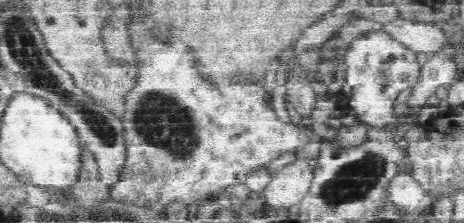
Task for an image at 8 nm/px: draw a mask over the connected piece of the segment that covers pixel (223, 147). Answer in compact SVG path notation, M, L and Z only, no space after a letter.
M130 16L126 34L134 46L138 78L134 88L126 94L122 120L128 142L127 161L120 180L112 186L112 198L134 206L158 204L167 207L170 204L198 205L202 200L229 196L230 186L244 184L246 177L256 169L267 166L283 152L295 152L314 139L306 129L282 122L266 102L268 94L266 90L260 90L260 86L246 84L244 80L218 86L212 78L202 78L196 52L180 40L160 40L142 18L136 18L134 22Z

